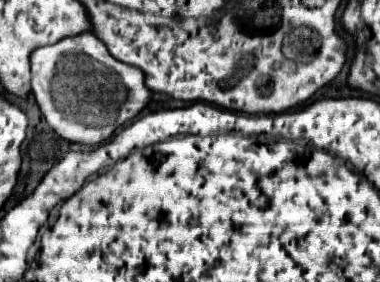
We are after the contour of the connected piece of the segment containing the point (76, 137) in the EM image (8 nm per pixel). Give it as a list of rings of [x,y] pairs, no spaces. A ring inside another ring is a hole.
[[[92,33],[66,37],[56,45],[36,49],[32,53],[32,93],[52,131],[70,143],[82,145],[100,145],[110,139],[152,97],[144,81],[144,71],[114,59]]]

